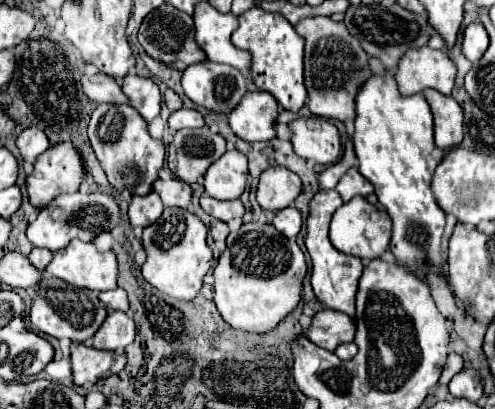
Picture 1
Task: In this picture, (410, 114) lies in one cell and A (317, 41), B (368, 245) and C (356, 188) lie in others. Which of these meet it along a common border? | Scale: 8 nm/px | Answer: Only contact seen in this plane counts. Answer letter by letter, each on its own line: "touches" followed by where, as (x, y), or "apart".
A: touches (357, 93)
B: touches (392, 227)
C: touches (366, 178)

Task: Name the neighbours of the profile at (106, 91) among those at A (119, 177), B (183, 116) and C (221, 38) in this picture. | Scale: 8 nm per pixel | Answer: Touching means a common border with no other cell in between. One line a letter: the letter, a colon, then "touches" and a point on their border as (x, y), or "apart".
A: touches (112, 103)
B: apart
C: apart

